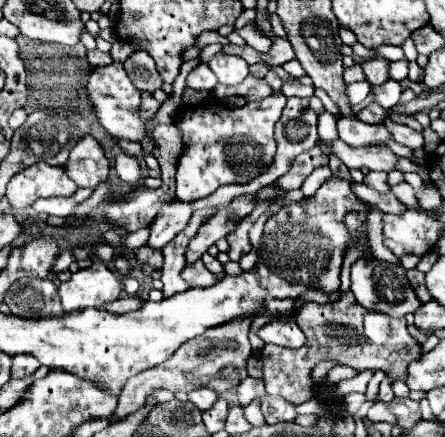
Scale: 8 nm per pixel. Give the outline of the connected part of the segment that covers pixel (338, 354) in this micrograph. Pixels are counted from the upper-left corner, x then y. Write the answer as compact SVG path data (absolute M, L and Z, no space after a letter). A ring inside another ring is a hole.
M340 292L336 302L304 302L296 314L296 322L300 330L306 334L306 344L302 348L284 348L266 344L262 350L264 362L264 382L266 392L272 396L282 396L292 404L302 404L310 400L314 394L323 401L329 411L339 411L342 399L330 392L330 386L320 382L310 382L308 374L320 360L336 360L340 364L348 364L358 372L372 368L384 370L388 376L396 378L406 372L406 366L420 358L420 344L408 334L408 324L404 318L390 318L384 314L368 312L364 306L356 304L356 298L348 292ZM335 399L335 400L334 400Z

